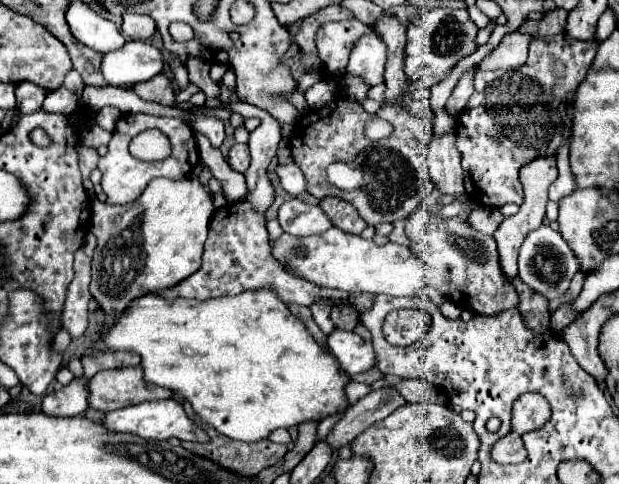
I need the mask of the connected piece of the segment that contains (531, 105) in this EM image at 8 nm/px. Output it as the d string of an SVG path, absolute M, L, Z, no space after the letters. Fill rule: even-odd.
M569 34L535 36L527 62L517 70L475 72L475 92L457 118L457 150L461 152L467 196L473 202L487 208L523 202L519 168L539 156L557 156L565 142L565 126L571 138L567 100L583 82L597 48L599 42L583 42ZM499 130L509 130L509 136L515 138L507 138ZM495 140L499 140L499 146Z

